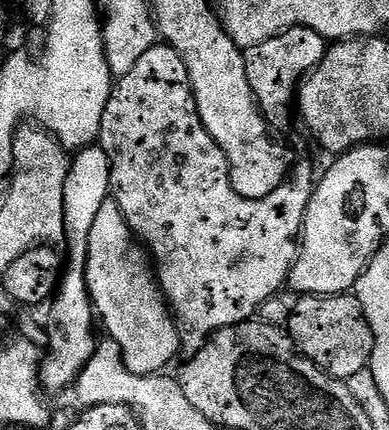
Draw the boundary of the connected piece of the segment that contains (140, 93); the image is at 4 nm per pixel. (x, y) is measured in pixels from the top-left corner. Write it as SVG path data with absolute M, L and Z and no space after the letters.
M159 42L152 50L148 50L148 54L144 54L144 58L140 58L140 62L136 62L136 66L132 66L132 70L128 70L128 74L124 74L113 85L110 101L104 110L100 137L100 146L110 155L111 197L116 202L116 206L120 206L120 214L124 214L134 235L138 237L147 253L152 257L158 285L162 287L162 294L166 297L173 315L180 325L182 331L180 348L183 353L186 352L187 357L195 356L206 343L208 337L220 331L221 328L245 324L247 320L257 317L262 304L271 300L273 296L279 295L283 291L282 287L284 289L287 287L290 271L294 269L294 263L298 260L302 223L306 221L306 211L310 205L316 183L316 172L314 176L312 165L295 163L286 183L279 186L275 192L259 200L244 198L240 194L236 194L236 190L232 190L228 158L219 153L218 146L213 140L204 139L202 131L203 126L198 117L198 111L193 106L188 106L188 81L184 62L174 54L174 49L169 44Z

